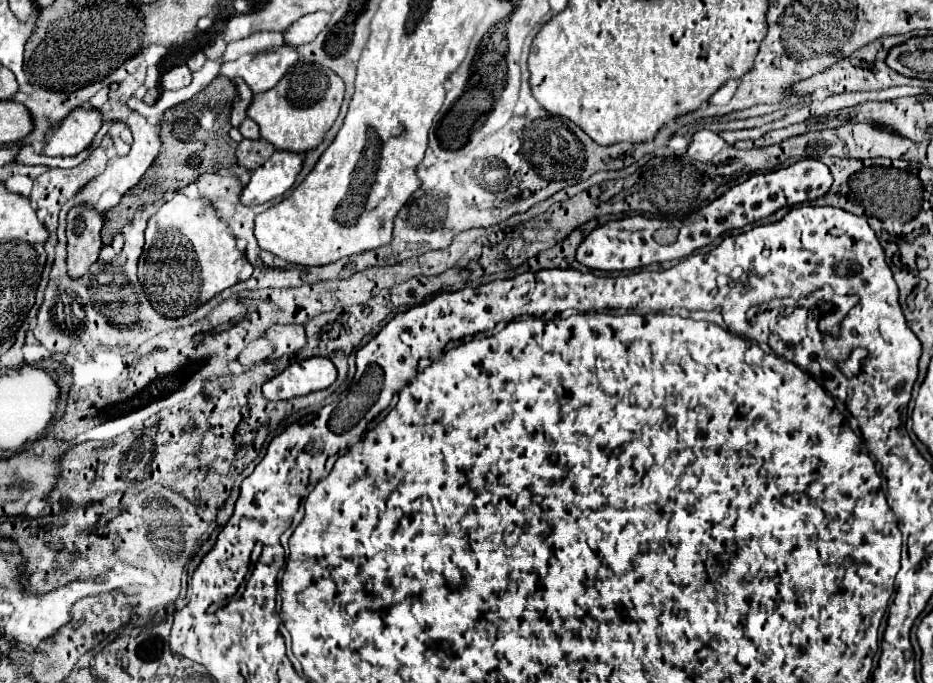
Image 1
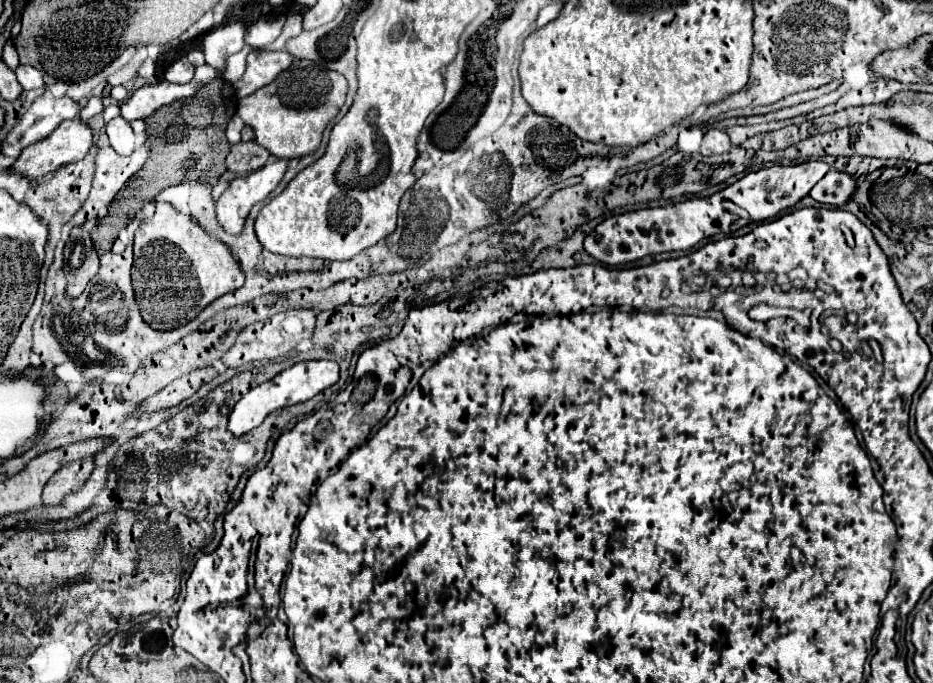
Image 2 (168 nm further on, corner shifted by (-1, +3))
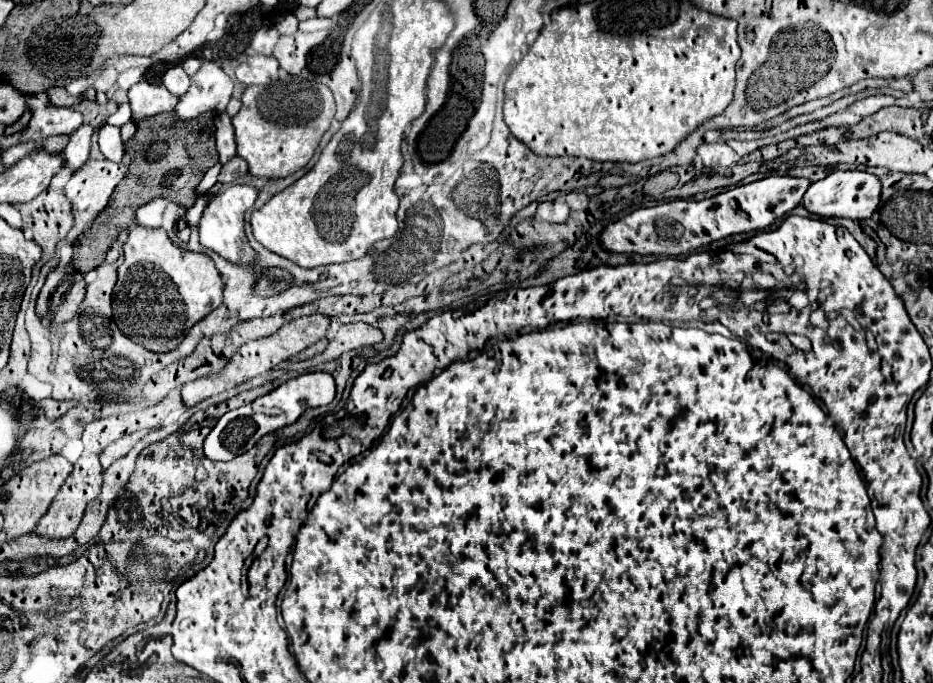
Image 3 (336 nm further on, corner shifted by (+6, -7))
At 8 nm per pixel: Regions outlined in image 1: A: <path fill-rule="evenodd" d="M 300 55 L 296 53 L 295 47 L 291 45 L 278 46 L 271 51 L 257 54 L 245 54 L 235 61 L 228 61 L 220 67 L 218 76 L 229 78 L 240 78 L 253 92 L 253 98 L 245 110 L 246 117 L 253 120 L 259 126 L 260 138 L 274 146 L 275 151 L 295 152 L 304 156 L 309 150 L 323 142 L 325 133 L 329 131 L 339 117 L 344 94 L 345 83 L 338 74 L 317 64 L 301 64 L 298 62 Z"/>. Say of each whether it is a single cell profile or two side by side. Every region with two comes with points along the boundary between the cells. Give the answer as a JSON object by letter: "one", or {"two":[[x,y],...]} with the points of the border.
{"A":{"two":[[298,62],[275,85],[254,95]]}}

